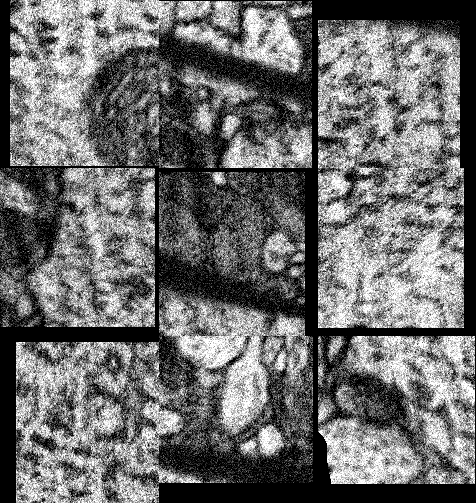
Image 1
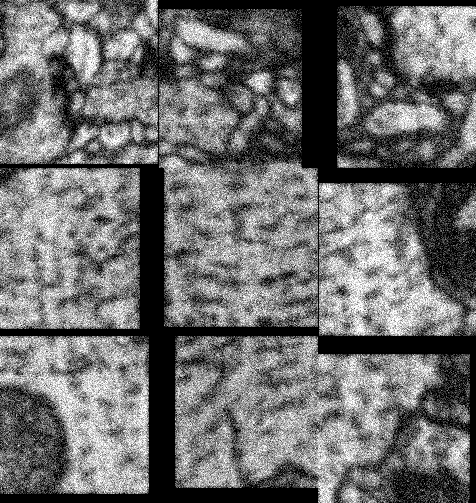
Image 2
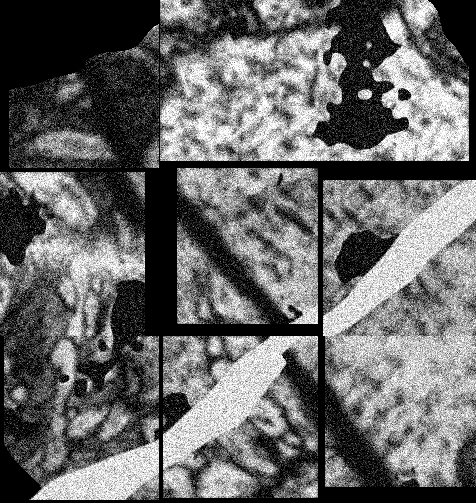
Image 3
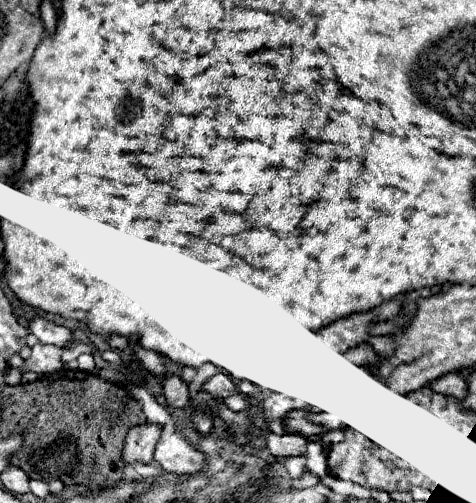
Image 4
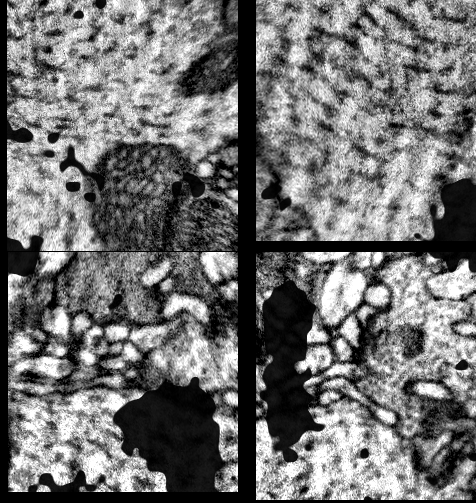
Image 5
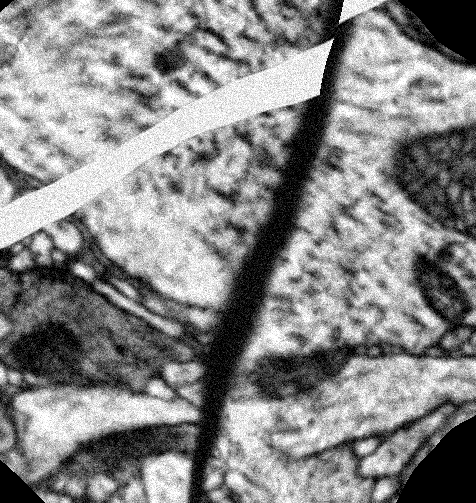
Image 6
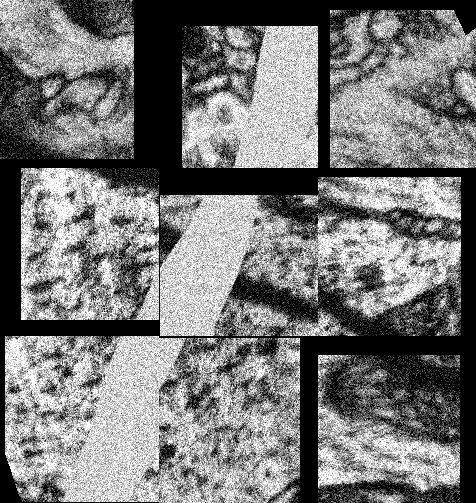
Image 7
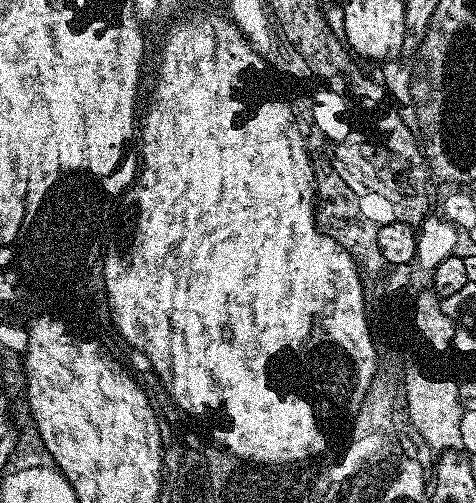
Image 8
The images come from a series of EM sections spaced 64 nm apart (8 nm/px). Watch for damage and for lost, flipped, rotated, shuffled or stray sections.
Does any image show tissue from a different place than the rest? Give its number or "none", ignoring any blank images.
8

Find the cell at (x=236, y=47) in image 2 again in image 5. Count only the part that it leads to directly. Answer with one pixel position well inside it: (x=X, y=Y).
(x=153, y=277)

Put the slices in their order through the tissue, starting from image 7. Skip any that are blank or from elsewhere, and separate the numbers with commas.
7, 6, 4, 1, 5, 2, 3

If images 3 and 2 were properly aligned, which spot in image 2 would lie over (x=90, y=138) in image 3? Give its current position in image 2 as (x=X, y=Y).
(x=464, y=160)

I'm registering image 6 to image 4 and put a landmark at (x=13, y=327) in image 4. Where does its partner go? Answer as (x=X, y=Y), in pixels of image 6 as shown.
(x=2, y=184)

